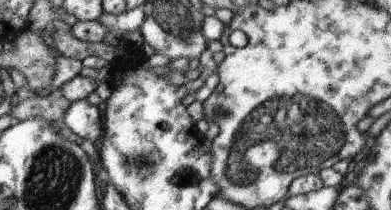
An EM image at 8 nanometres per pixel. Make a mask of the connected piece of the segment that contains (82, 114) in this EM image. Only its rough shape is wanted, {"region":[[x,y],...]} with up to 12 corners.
{"region":[[71,102],[61,121],[71,133],[96,143],[101,109]]}

